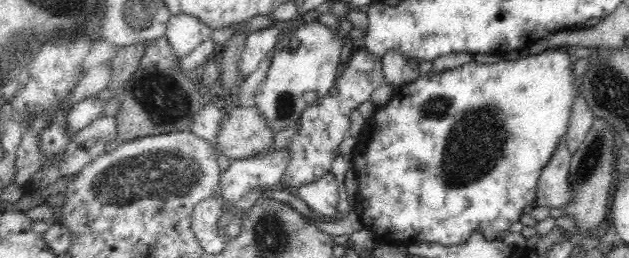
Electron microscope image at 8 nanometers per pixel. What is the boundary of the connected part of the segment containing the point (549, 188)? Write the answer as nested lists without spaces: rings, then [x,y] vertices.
[[[566,141],[551,155],[549,164],[541,171],[537,185],[535,205],[549,206],[550,209],[573,204],[572,190],[569,182],[571,153]]]

